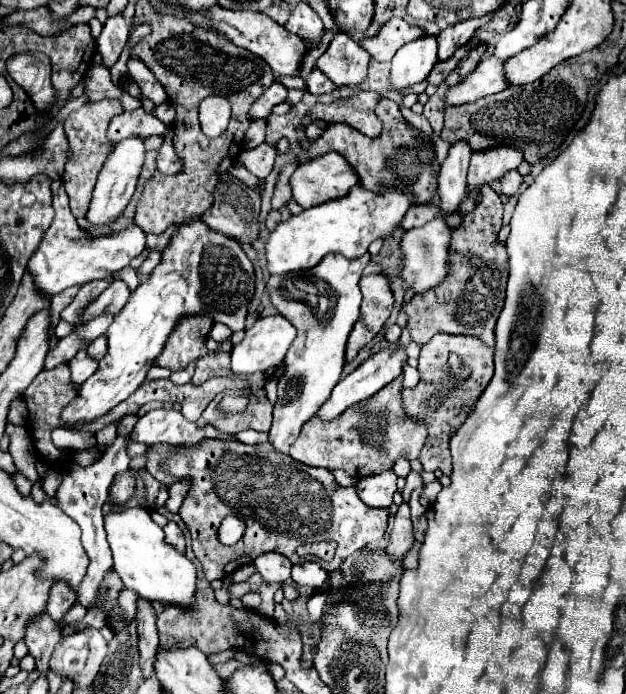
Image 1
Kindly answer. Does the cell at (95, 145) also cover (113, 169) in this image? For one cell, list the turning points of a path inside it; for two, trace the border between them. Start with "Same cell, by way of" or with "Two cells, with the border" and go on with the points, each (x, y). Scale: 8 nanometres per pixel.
Two cells, with the border (86, 217), (100, 170), (103, 168), (111, 151), (115, 148), (116, 143)

